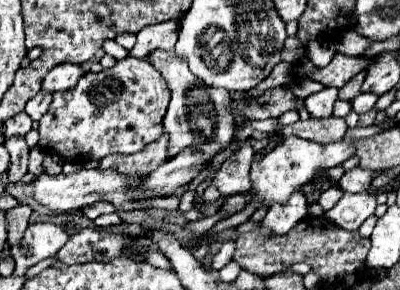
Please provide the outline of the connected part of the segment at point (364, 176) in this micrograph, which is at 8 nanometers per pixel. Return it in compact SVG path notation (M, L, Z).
M352 168L340 178L340 188L344 192L364 192L370 188L370 182L380 174L380 170L364 170L364 168Z

